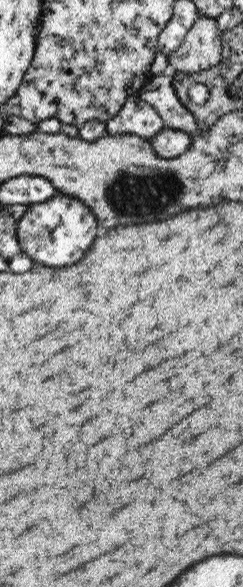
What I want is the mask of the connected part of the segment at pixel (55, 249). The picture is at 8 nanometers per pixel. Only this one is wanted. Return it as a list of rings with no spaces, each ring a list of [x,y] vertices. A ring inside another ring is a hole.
[[[58,192],[44,202],[26,205],[24,216],[16,222],[16,237],[34,264],[62,268],[76,264],[92,248],[97,228],[97,218],[89,206],[75,196]]]

